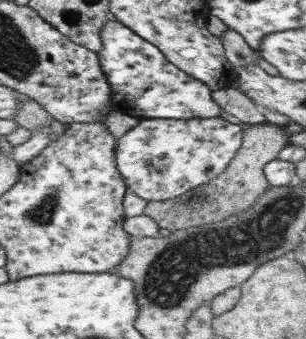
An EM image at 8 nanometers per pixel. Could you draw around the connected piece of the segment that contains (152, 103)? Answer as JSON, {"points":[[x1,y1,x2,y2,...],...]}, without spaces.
{"points":[[109,20,100,37,102,49,98,52,99,64,113,92,111,100,121,114,137,119,220,117,221,108,212,99,213,90,179,70,157,47,127,26,118,20]]}

